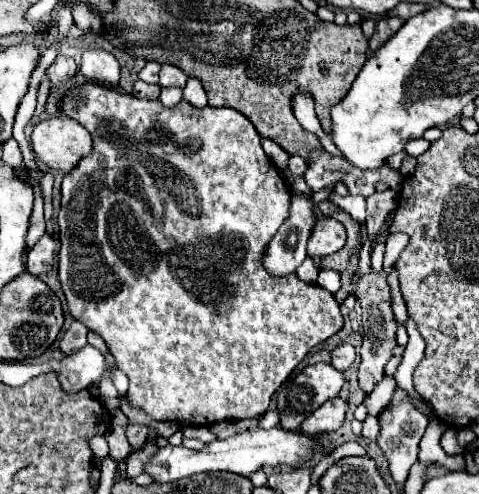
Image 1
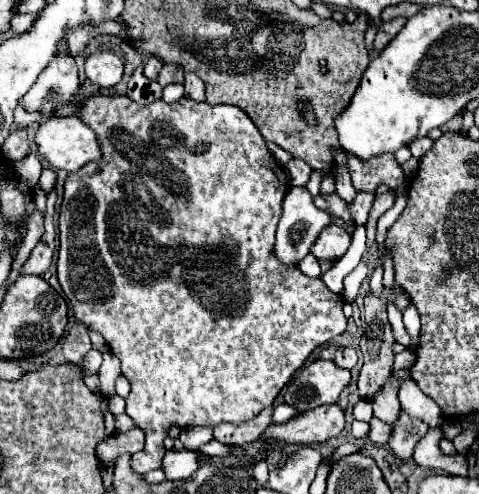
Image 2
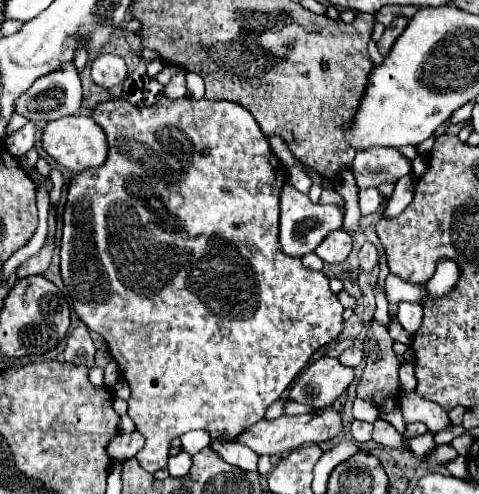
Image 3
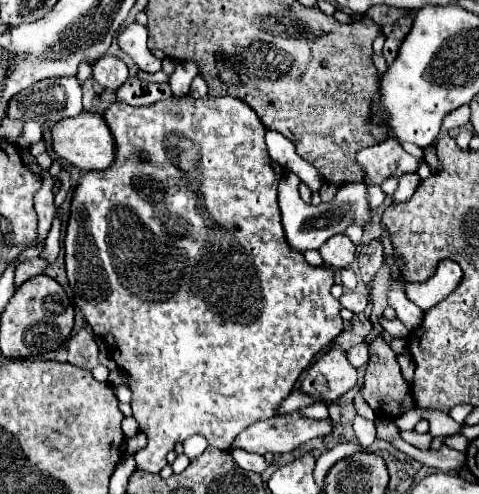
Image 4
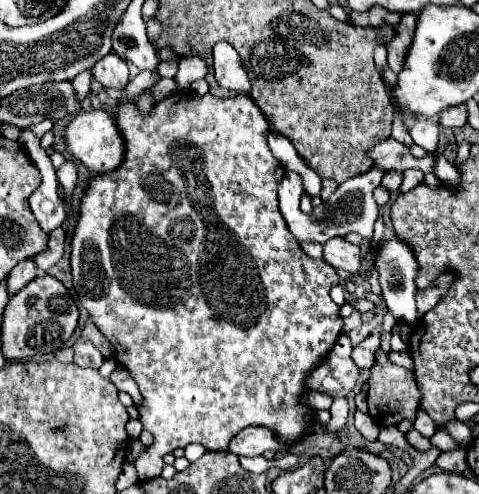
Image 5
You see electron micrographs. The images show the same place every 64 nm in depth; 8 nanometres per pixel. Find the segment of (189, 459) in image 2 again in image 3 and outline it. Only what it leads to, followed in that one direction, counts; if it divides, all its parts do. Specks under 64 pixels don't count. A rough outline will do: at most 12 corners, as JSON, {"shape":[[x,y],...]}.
{"shape":[[186,452],[170,456],[170,476],[186,476],[192,456]]}

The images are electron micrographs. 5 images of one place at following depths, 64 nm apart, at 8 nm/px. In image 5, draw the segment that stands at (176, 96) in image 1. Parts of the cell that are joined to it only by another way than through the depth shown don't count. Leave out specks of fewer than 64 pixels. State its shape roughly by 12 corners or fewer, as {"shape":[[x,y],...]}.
{"shape":[[202,58],[180,60],[174,80],[186,90],[194,80],[206,78],[208,66]]}

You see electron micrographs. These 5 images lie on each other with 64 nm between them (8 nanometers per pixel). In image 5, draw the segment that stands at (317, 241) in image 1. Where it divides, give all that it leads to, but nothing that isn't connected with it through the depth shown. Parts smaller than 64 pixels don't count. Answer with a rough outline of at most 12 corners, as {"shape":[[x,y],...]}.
{"shape":[[344,238],[324,244],[324,260],[350,278],[362,270],[362,250]]}

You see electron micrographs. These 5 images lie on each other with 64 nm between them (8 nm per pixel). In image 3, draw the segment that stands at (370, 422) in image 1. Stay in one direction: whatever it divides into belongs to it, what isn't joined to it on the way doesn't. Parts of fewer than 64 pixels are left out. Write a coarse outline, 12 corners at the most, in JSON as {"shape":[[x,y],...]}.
{"shape":[[378,418],[374,422],[372,440],[406,450],[402,436],[390,422]]}

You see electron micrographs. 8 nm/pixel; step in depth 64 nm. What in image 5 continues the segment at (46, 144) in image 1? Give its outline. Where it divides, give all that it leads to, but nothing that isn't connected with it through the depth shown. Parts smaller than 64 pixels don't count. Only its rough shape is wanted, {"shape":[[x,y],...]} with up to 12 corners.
{"shape":[[108,110],[80,112],[66,150],[98,174],[124,162],[126,140]]}

